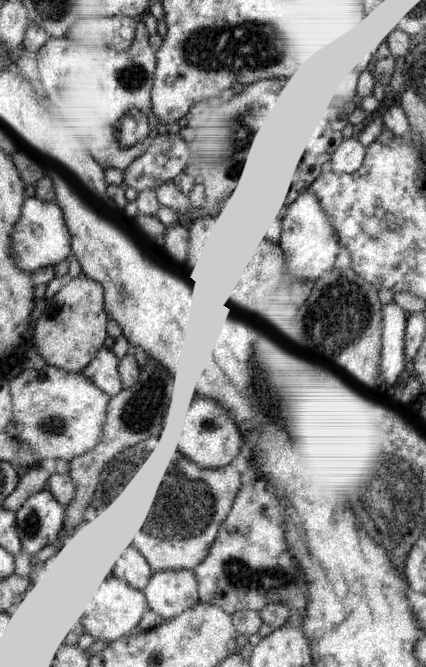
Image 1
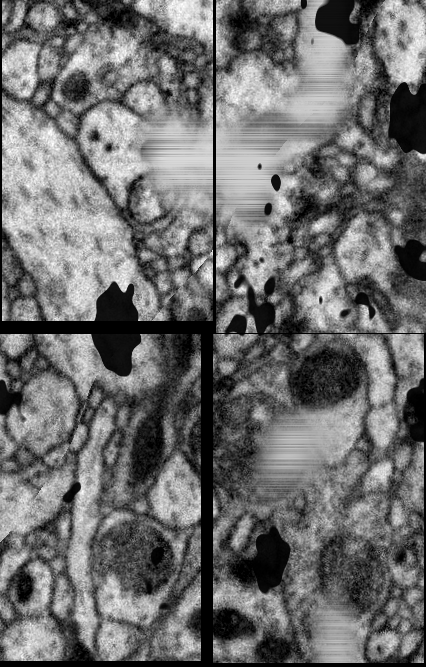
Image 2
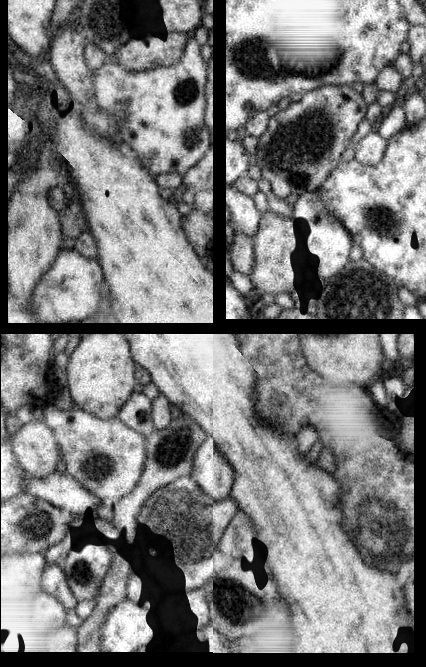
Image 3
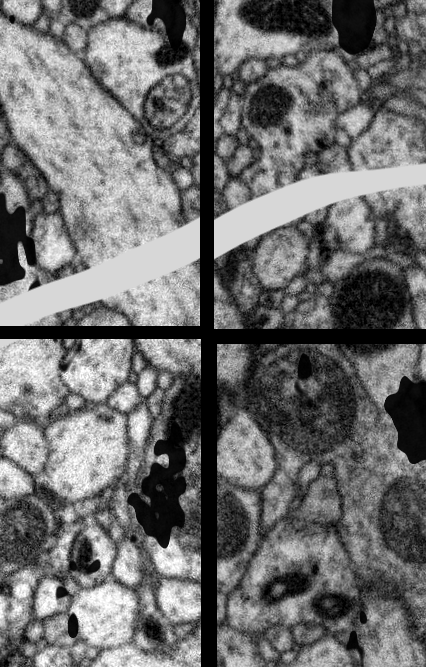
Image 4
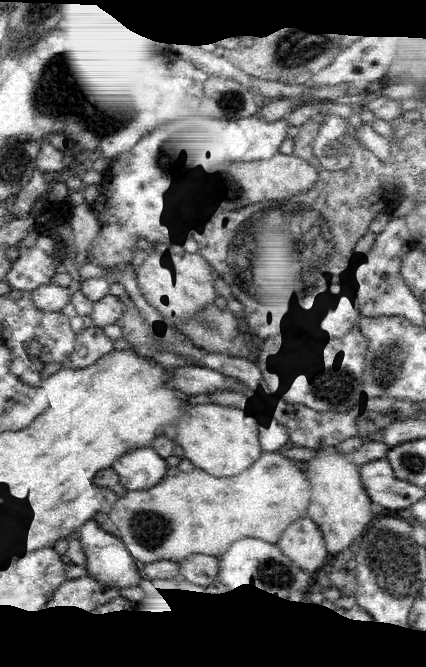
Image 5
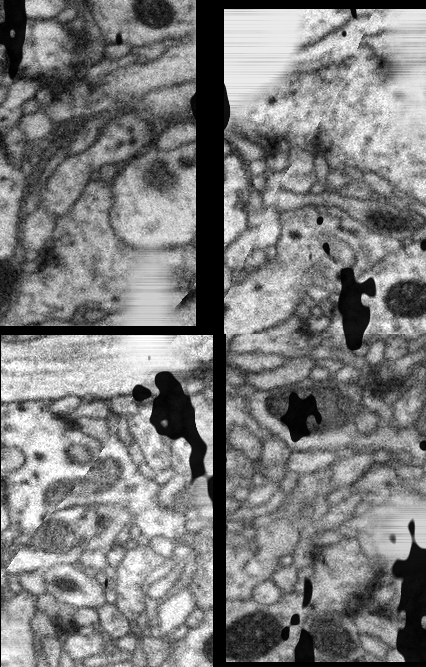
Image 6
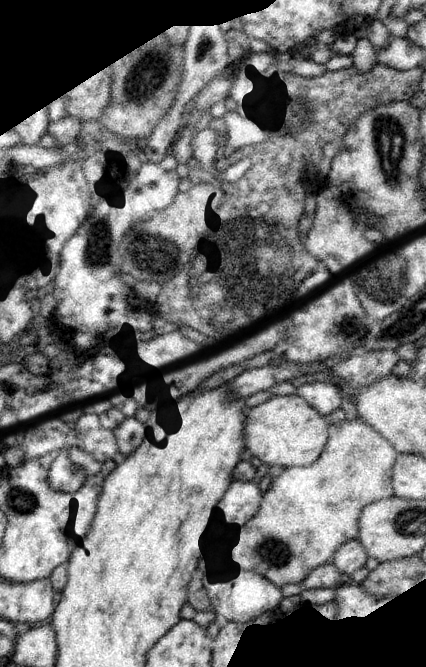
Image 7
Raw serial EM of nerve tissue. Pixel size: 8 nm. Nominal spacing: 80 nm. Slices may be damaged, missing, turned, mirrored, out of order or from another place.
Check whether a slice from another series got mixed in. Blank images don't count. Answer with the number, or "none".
6

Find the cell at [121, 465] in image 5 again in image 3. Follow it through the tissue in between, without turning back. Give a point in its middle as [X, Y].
[71, 292]

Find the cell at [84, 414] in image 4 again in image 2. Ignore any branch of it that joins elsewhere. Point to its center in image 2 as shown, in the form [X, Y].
[17, 508]

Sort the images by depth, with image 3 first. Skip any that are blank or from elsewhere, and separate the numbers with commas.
3, 1, 4, 2, 7, 5

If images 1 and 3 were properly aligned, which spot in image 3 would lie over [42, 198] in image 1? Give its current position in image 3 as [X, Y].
[79, 252]

